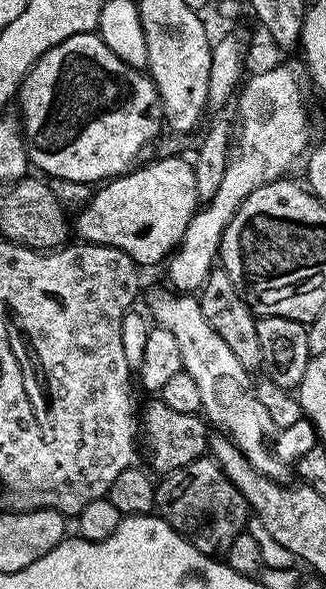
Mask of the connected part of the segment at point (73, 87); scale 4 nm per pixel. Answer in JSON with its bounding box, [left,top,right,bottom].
[16,33,164,184]

